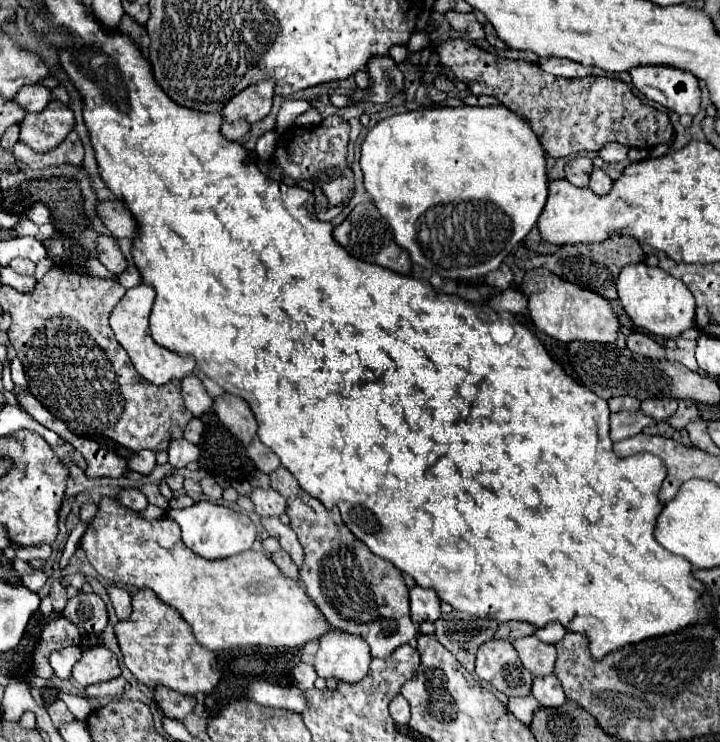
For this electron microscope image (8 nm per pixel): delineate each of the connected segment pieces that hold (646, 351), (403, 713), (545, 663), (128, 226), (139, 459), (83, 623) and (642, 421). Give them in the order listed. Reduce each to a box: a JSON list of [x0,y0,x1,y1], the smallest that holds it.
[[626,332,666,360],[390,694,410,724],[514,636,556,676],[96,200,136,238],[128,450,156,474],[62,592,108,634],[610,412,654,442]]

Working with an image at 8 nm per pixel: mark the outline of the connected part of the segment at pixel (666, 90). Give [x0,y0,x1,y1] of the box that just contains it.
[630,66,700,114]

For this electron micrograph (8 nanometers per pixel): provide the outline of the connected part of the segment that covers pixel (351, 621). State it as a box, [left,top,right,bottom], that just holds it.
[270,468,418,658]

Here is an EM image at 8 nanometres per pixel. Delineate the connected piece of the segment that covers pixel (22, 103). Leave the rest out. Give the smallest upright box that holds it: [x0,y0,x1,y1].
[14,84,50,112]

